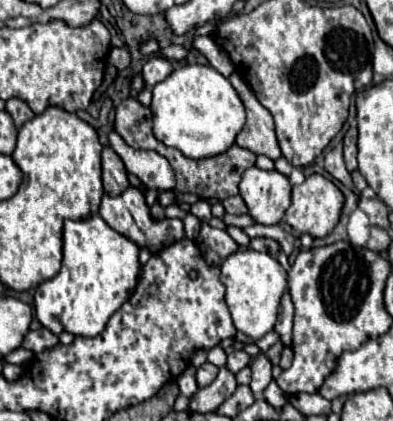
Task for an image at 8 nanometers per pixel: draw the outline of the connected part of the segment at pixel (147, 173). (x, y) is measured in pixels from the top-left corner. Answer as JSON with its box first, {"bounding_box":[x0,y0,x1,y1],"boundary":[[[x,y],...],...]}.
{"bounding_box":[108,130,174,190],"boundary":[[[112,130],[108,134],[112,150],[122,158],[126,170],[138,176],[146,186],[168,190],[174,188],[174,172],[164,156],[150,150],[136,150],[124,142],[124,138]]]}

